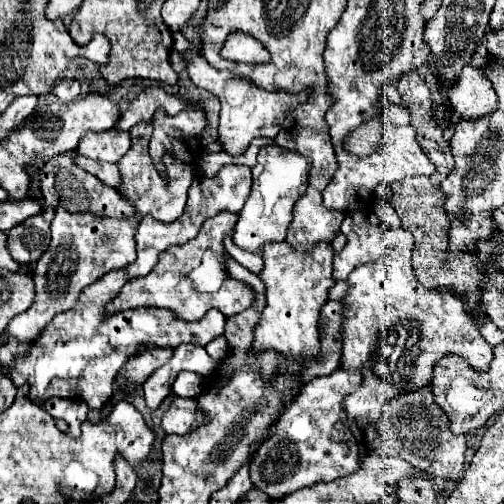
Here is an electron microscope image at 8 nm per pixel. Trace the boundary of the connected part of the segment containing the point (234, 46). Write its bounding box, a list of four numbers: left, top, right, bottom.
[220,34,270,64]

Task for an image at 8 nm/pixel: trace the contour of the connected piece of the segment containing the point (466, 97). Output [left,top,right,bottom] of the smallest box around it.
[446,66,498,120]

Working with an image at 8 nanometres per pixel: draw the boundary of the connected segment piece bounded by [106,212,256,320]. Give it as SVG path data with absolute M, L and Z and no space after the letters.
M232 212L216 214L214 218L208 218L202 224L202 230L198 232L196 238L192 238L186 244L170 246L168 250L164 250L160 254L158 264L150 270L148 276L132 278L126 282L120 294L106 306L108 314L138 306L158 306L158 308L170 308L178 318L198 320L210 308L220 310L226 318L250 308L250 304L256 298L254 288L242 280L232 278L224 268L224 254L226 254L224 238L232 234L236 220L238 216Z

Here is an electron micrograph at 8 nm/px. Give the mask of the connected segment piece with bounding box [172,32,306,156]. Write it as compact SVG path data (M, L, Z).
M174 32L174 50L178 50L180 54L186 54L188 58L188 78L202 90L214 94L222 108L220 108L220 140L224 144L224 150L228 154L242 154L252 138L258 136L270 136L274 138L284 122L284 116L288 110L292 110L292 106L298 106L298 102L302 102L302 98L306 98L306 94L286 94L286 92L268 92L262 90L258 86L252 86L252 82L248 78L230 74L230 72L220 72L216 68L212 68L206 58L202 58L202 52L198 46L194 46L192 42L188 42L184 38L182 32Z

